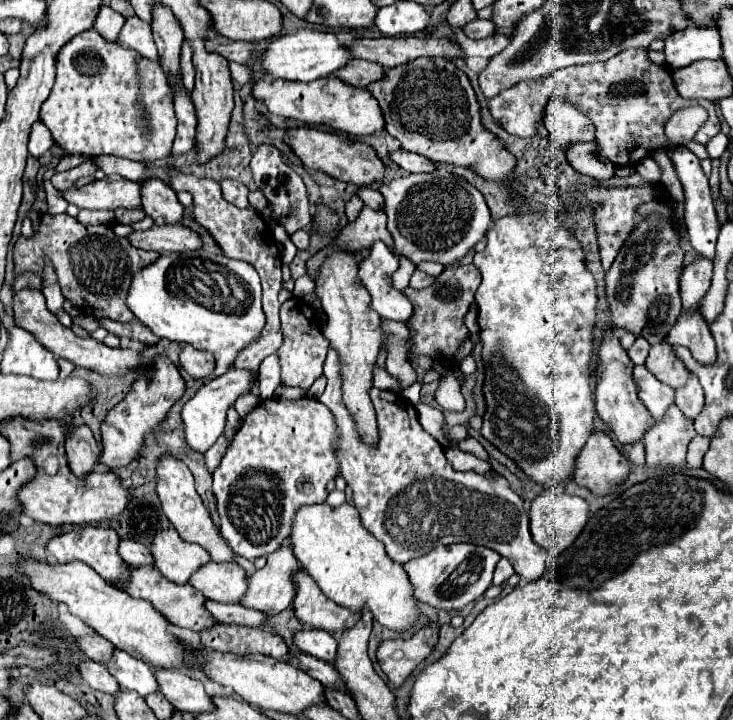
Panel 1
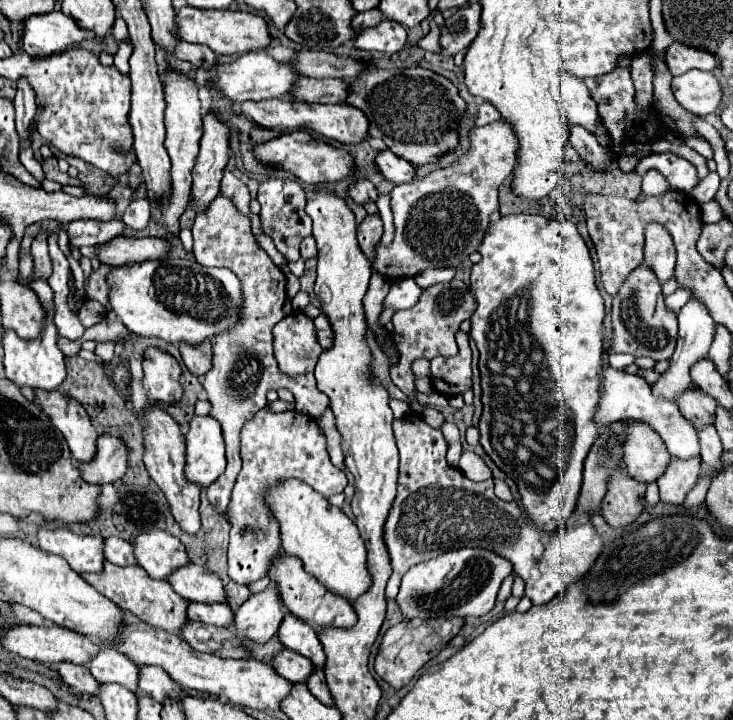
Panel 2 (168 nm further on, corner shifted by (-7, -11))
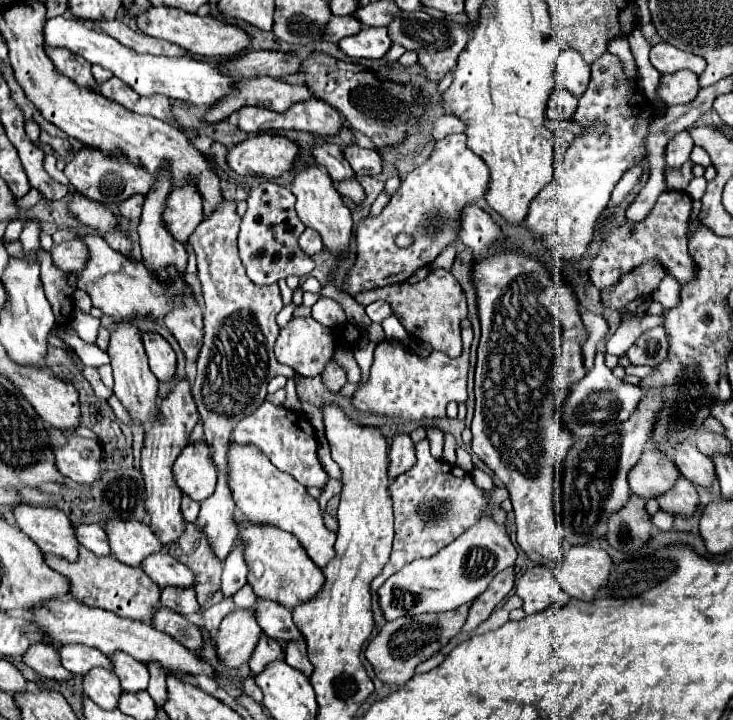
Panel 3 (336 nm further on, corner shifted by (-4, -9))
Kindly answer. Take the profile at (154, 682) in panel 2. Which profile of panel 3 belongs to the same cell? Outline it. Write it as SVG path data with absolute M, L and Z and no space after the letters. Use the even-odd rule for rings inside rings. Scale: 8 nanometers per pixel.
M112 653L112 673L120 679L122 691L136 693L144 691L148 687L148 669L144 663L136 661L134 657L128 657L126 653Z

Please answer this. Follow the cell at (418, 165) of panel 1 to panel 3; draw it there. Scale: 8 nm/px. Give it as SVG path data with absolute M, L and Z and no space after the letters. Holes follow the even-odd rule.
M354 143L354 145L348 145L342 153L358 177L378 175L382 171L382 159L376 149L362 149Z

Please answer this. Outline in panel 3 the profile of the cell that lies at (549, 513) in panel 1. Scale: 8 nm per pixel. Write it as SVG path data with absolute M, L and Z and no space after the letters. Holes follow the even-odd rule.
M590 545L570 547L558 571L558 585L572 599L594 601L600 587L608 583L612 559L604 549Z

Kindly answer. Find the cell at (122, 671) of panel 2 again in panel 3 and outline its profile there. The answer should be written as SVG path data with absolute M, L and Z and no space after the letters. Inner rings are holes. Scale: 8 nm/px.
M62 645L56 651L60 655L62 667L68 669L70 673L84 675L92 667L112 669L112 663L104 653L100 653L100 651L92 649L92 647L86 647L86 645Z

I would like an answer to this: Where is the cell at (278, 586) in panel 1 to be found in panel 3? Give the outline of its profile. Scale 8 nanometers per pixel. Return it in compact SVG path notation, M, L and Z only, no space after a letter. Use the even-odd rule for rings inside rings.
M252 609L232 611L228 617L224 617L216 633L214 647L218 661L230 669L240 667L250 659L260 635L262 629L256 623Z

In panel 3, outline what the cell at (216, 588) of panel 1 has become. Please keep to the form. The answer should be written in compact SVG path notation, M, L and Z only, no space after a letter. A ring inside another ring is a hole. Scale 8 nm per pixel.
M166 551L148 555L140 567L158 587L166 587L166 585L192 587L194 585L194 573L186 565L170 557Z

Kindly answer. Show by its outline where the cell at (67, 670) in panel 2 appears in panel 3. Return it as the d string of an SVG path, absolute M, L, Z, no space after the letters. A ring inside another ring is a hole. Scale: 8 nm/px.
M44 643L30 645L30 649L28 649L28 653L24 653L22 661L42 677L56 679L56 681L70 679L70 673L60 665L58 653L52 645L44 645Z

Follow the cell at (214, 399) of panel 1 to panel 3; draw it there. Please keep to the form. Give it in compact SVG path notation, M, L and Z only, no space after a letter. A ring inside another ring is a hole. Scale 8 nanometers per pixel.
M206 441L188 445L174 463L174 477L178 489L192 501L204 501L214 493L216 467Z

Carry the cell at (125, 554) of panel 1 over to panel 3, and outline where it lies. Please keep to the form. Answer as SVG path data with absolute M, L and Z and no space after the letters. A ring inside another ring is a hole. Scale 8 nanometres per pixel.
M72 525L76 529L76 539L80 545L90 549L96 555L110 555L110 547L104 535L104 529L100 525Z

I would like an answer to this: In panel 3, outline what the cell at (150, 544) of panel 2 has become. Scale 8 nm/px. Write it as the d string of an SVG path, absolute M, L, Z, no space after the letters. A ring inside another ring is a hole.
M106 519L102 527L106 531L112 555L126 565L138 567L148 555L162 551L158 537L146 523Z

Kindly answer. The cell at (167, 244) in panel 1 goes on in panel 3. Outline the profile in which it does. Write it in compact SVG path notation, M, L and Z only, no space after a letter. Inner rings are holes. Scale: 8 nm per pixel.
M78 239L64 241L60 245L52 245L50 255L52 255L52 263L64 273L80 271L84 263L88 261L88 249Z

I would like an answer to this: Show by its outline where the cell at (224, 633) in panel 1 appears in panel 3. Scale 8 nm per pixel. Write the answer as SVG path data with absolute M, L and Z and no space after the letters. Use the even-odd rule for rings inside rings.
M156 609L156 617L152 617L152 625L158 629L158 631L164 631L168 633L170 637L174 637L178 643L182 643L186 649L200 649L202 643L204 643L204 637L200 633L200 629L192 623L188 623L182 615L178 613L172 613L170 609Z

